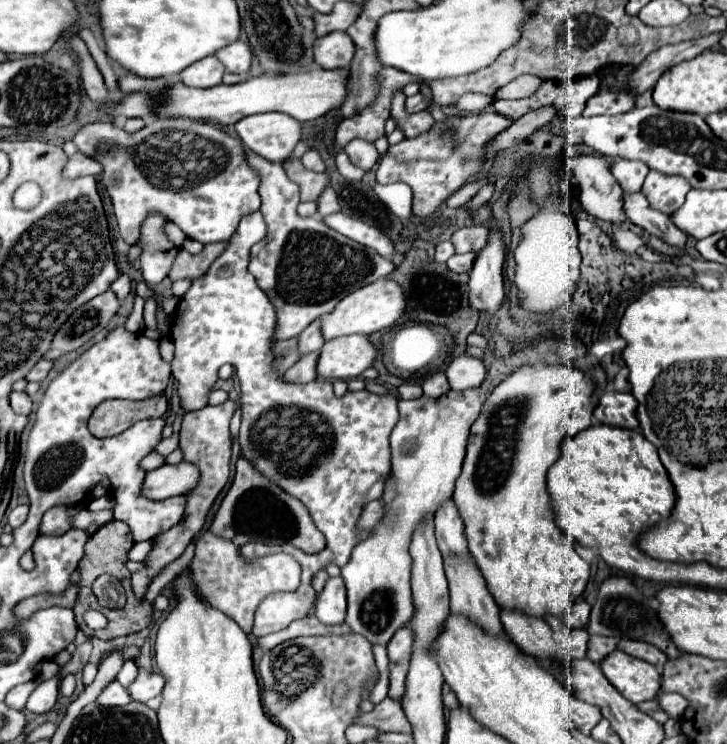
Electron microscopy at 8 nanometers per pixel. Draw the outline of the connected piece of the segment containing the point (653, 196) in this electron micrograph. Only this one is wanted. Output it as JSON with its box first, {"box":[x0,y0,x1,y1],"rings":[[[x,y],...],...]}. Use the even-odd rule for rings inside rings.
{"box":[642,171,690,217],"rings":[[[654,171],[648,173],[642,185],[642,193],[650,201],[650,207],[668,217],[684,203],[688,191],[690,185],[684,181],[684,177],[662,177],[662,173]]]}

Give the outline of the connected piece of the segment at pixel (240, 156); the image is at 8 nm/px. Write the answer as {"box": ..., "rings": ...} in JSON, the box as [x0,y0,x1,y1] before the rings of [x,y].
{"box":[72,119,260,245],"rings":[[[154,119],[138,133],[126,133],[114,123],[90,123],[84,125],[72,139],[78,151],[94,157],[104,165],[106,171],[106,191],[114,205],[114,215],[118,219],[118,229],[128,245],[134,245],[140,235],[140,223],[150,211],[162,213],[168,221],[176,223],[186,237],[200,243],[228,241],[240,219],[260,209],[260,175],[250,169],[246,149],[242,141],[218,125],[190,119]]]}

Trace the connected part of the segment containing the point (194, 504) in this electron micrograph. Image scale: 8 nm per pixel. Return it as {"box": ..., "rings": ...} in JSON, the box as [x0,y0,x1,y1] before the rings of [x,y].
{"box":[132,401,240,595],"rings":[[[224,401],[220,405],[206,405],[204,409],[198,409],[198,411],[190,411],[184,415],[184,421],[182,421],[182,429],[180,429],[180,449],[184,451],[184,459],[194,463],[198,469],[200,469],[200,483],[194,491],[190,491],[186,497],[188,497],[188,505],[186,505],[186,513],[184,513],[184,519],[168,529],[166,533],[158,535],[154,539],[154,549],[152,553],[148,555],[146,559],[146,569],[144,571],[138,571],[132,575],[132,587],[134,587],[134,593],[136,595],[144,595],[152,577],[162,569],[166,567],[168,563],[172,563],[174,559],[178,559],[184,549],[190,545],[190,541],[200,533],[200,529],[204,527],[206,523],[206,515],[214,503],[214,499],[218,497],[218,493],[224,489],[224,485],[228,483],[228,477],[230,477],[230,447],[232,447],[232,441],[230,441],[230,419],[234,415],[234,411],[238,409],[240,405],[236,401]]]}

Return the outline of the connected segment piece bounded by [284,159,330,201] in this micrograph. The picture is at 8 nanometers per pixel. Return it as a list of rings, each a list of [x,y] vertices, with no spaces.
[[[298,159],[294,161],[286,161],[284,169],[288,173],[288,177],[298,183],[300,187],[300,199],[302,201],[318,201],[322,195],[322,189],[326,189],[330,185],[330,175],[328,173],[314,173],[304,169]]]

